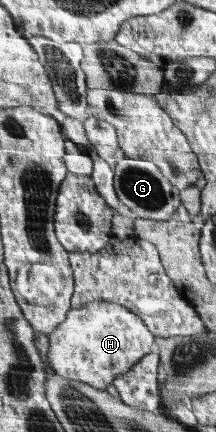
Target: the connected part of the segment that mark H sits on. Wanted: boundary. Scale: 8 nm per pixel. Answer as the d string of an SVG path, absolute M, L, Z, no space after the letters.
M97 300L85 304L81 309L71 309L67 314L67 319L63 321L62 324L59 324L53 333L50 333L50 365L55 373L62 375L66 378L73 378L74 380L80 382L87 382L89 385L95 386L97 389L107 389L109 385L113 385L116 377L118 375L126 374L140 359L143 359L146 355L153 352L157 348L157 337L149 329L148 325L142 317L139 317L139 314L133 313L130 309L127 309L127 306L115 303L108 302L103 300Z

